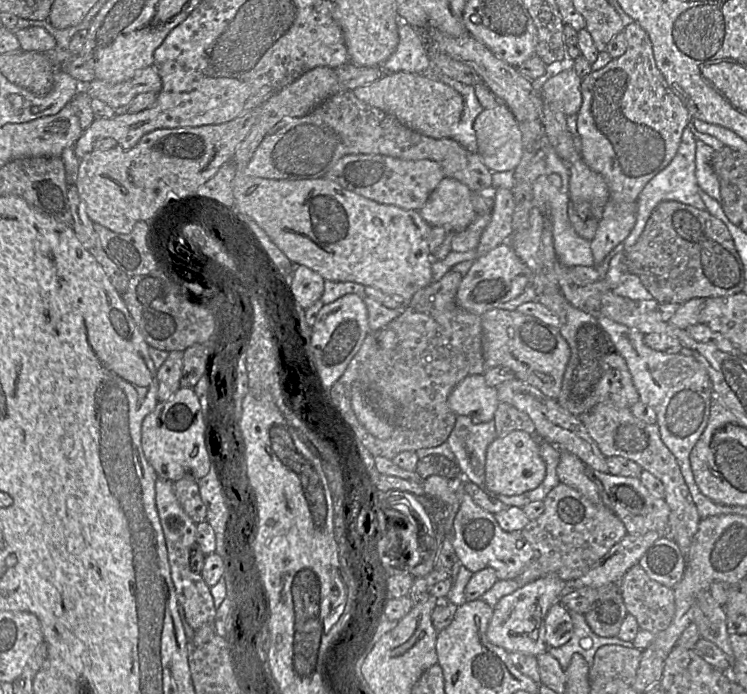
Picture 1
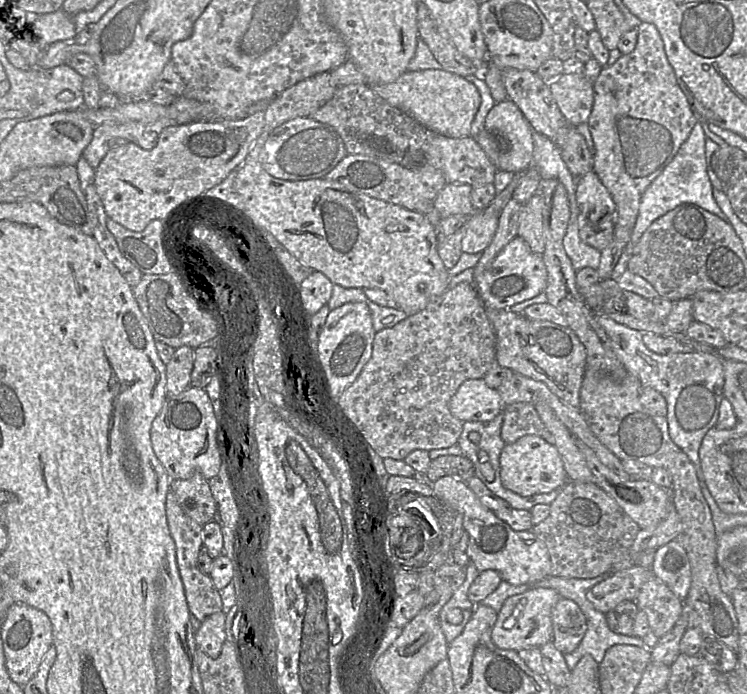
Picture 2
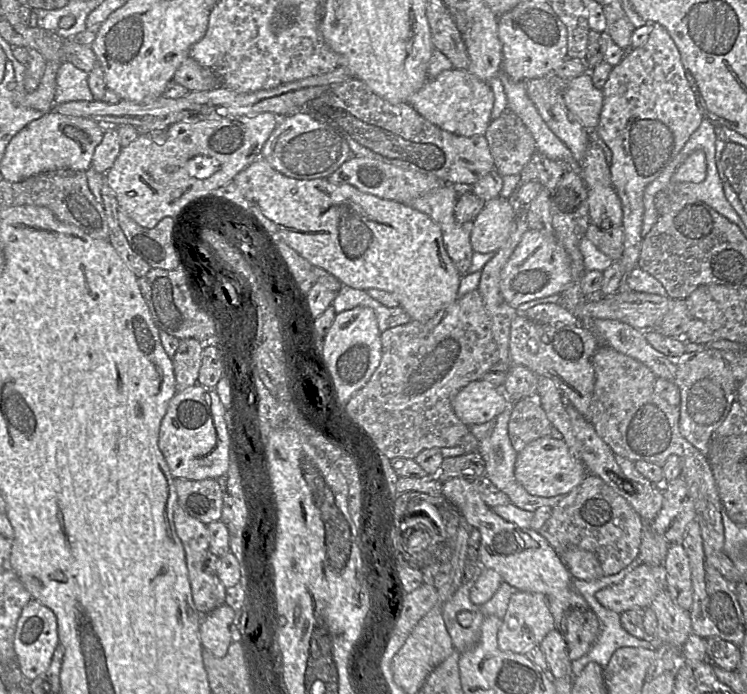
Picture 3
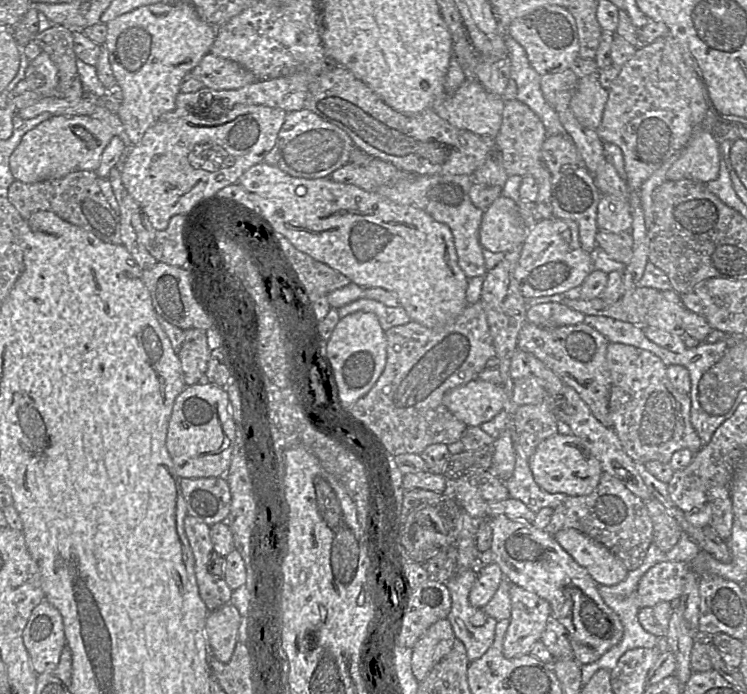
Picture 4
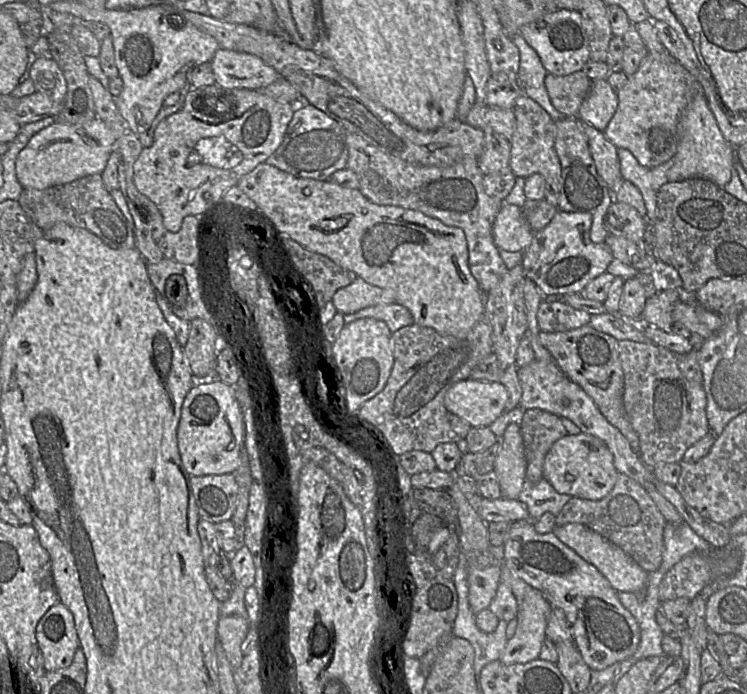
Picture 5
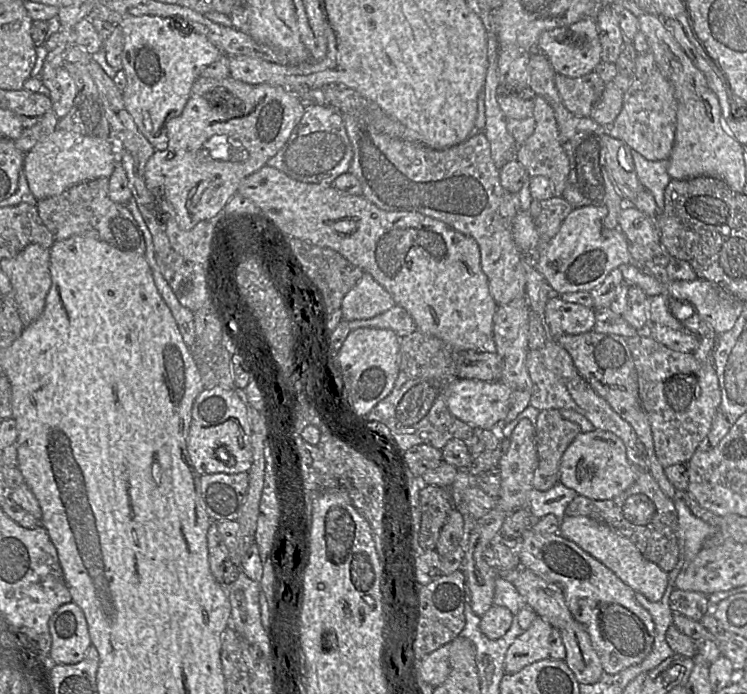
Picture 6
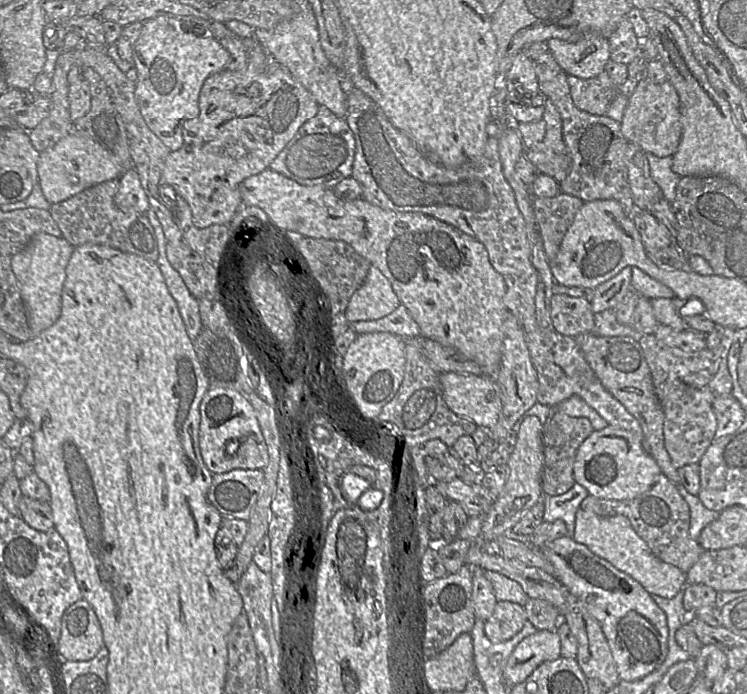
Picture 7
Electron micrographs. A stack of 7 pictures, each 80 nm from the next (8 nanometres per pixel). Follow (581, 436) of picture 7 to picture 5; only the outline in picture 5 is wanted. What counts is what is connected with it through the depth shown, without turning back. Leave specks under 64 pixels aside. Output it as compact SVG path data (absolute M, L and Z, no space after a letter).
M538 408L526 409L519 423L527 463L526 479L537 483L543 478L544 459L552 445L569 435L561 417Z

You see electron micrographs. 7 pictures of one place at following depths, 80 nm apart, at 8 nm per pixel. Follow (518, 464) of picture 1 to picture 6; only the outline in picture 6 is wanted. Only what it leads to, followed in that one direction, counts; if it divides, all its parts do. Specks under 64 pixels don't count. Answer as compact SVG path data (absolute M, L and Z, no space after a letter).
M594 429L580 432L565 450L560 463L559 482L579 496L592 500L609 500L634 484L644 470L646 469L640 469L628 460L626 447L618 436Z

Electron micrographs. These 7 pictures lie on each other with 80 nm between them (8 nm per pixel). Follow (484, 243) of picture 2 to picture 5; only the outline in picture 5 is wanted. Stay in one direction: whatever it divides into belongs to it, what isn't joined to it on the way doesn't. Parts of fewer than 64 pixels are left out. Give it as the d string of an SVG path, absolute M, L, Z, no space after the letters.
M504 201L492 226L493 240L499 250L524 252L534 234L521 208Z

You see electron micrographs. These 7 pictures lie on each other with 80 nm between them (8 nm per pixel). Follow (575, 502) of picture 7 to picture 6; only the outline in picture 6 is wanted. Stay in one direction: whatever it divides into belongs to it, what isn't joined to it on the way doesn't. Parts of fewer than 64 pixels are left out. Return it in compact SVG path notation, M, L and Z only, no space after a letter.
M561 483L547 491L539 491L534 488L529 493L527 509L537 520L548 514L553 514L561 523L566 517L565 510L567 506L577 496L578 494L574 490Z

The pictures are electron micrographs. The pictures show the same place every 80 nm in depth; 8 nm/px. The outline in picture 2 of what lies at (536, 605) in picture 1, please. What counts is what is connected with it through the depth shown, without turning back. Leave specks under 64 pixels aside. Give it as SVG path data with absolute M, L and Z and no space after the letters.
M531 588L505 600L491 632L493 644L502 650L521 652L541 648L552 640L552 610L561 596L551 588Z

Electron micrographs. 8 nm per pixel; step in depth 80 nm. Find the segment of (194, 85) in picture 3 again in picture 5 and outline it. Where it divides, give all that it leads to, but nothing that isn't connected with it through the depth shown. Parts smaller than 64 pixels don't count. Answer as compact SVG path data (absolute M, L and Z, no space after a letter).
M219 48L211 60L216 84L226 89L261 89L282 78L261 58Z

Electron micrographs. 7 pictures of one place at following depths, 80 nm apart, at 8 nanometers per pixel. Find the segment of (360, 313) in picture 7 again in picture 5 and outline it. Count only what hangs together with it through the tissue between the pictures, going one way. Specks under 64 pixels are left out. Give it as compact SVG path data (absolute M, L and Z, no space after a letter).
M357 277L350 285L337 290L331 301L340 313L351 314L370 306L394 304L396 298L392 291Z

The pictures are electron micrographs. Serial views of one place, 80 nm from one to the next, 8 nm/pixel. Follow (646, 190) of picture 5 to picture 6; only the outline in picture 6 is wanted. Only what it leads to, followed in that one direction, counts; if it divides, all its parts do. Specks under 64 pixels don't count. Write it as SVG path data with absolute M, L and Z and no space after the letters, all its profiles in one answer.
M634 150L632 153L630 151L626 151L626 153L632 156L640 183L652 194L661 213L664 207L664 191L672 180L668 174L670 159L650 161Z

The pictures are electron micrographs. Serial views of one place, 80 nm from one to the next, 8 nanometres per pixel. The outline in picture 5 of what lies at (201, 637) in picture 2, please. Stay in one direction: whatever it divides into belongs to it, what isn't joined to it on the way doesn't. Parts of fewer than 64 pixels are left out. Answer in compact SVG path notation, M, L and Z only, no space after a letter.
M239 615L220 616L217 624L217 641L225 651L231 667L236 670L242 663L241 644L246 638L249 621Z

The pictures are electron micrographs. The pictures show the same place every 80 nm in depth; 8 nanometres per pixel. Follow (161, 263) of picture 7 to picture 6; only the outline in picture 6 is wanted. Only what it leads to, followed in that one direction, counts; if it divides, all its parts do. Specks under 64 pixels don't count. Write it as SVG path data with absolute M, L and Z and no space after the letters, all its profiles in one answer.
M140 226L140 228L145 235L147 245L144 257L147 259L147 262L152 270L155 286L162 299L170 309L184 343L188 347L191 347L195 342L194 313L179 303L177 297L175 296L168 282L165 280L159 266L155 261L155 251L148 227Z

